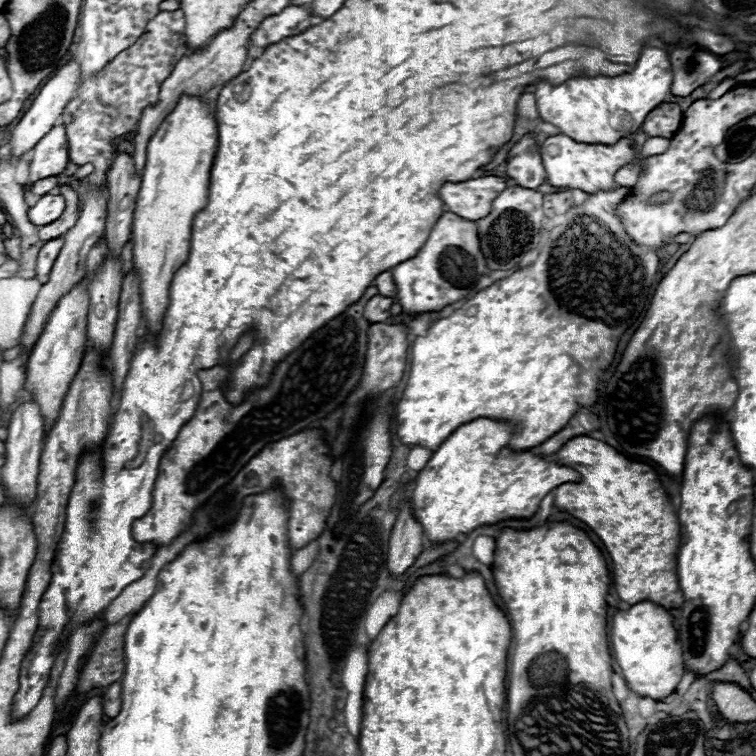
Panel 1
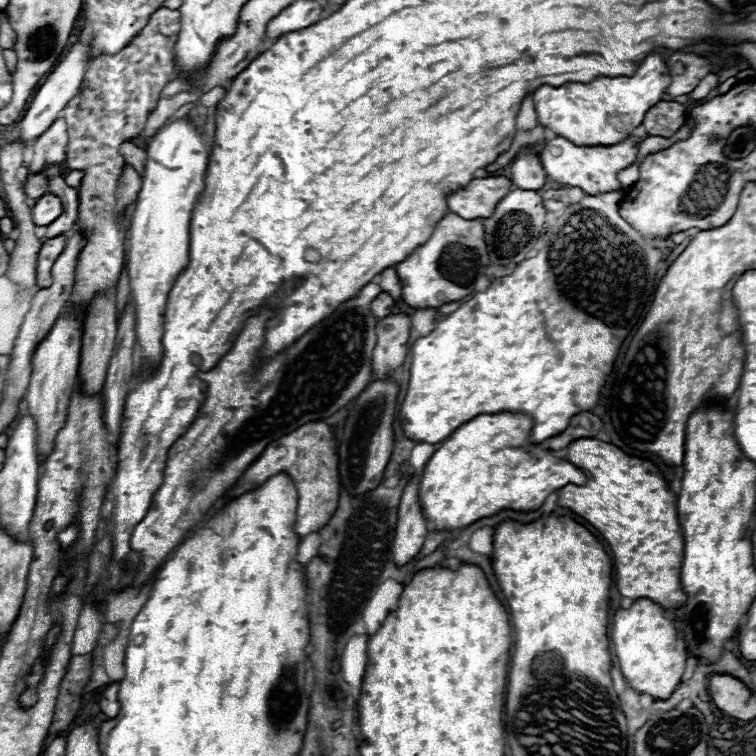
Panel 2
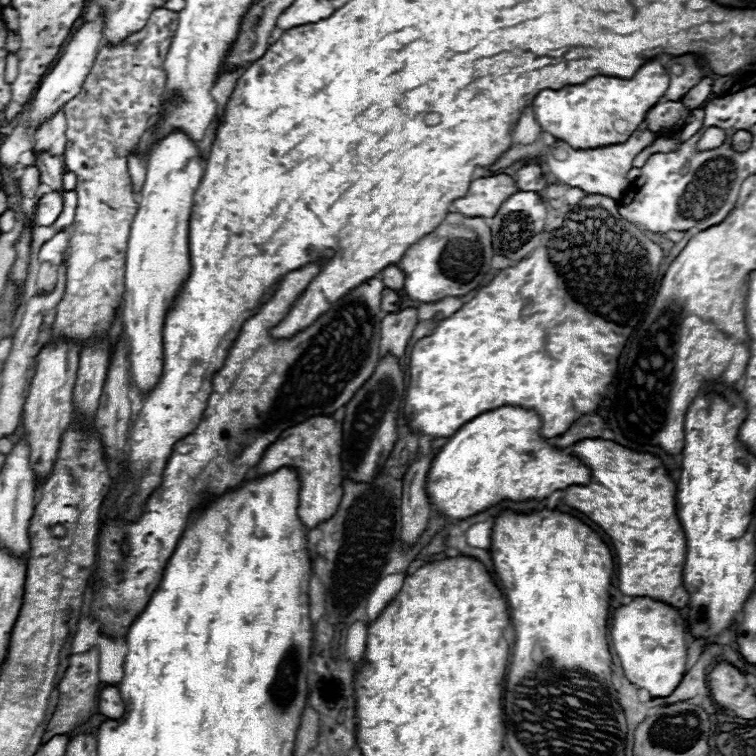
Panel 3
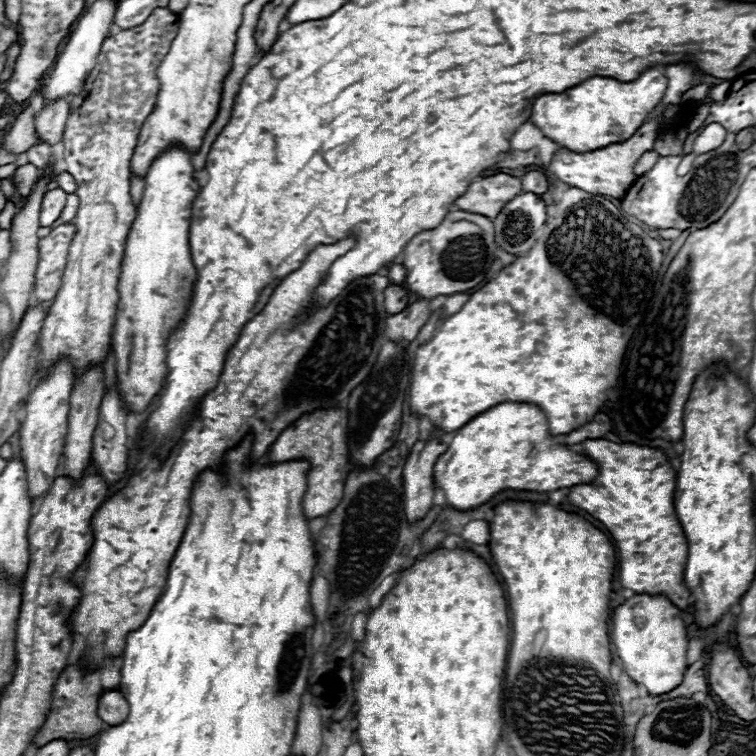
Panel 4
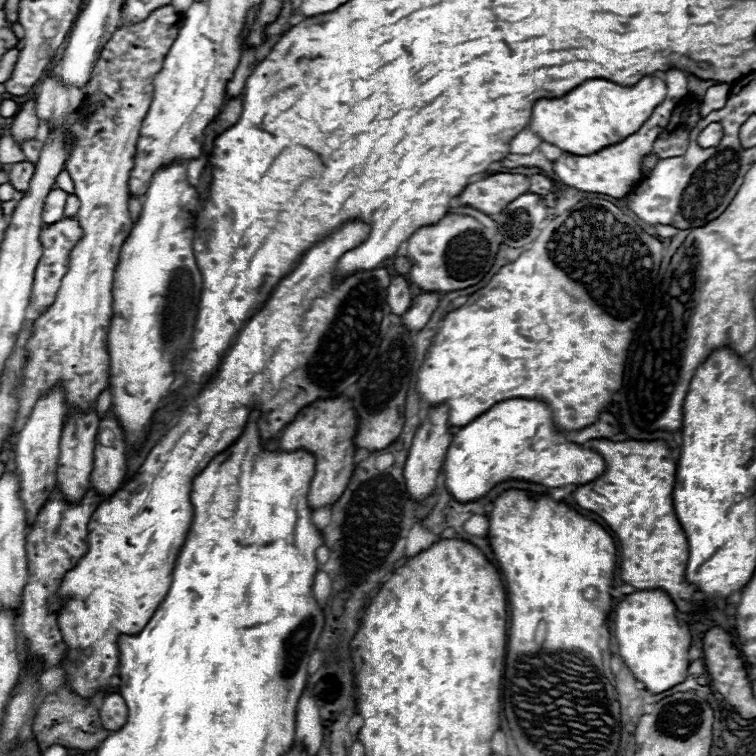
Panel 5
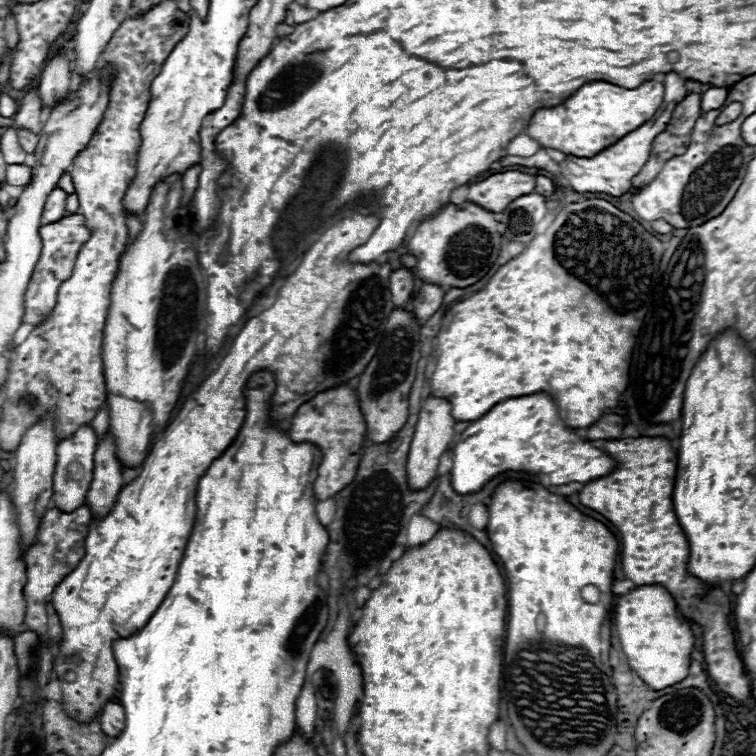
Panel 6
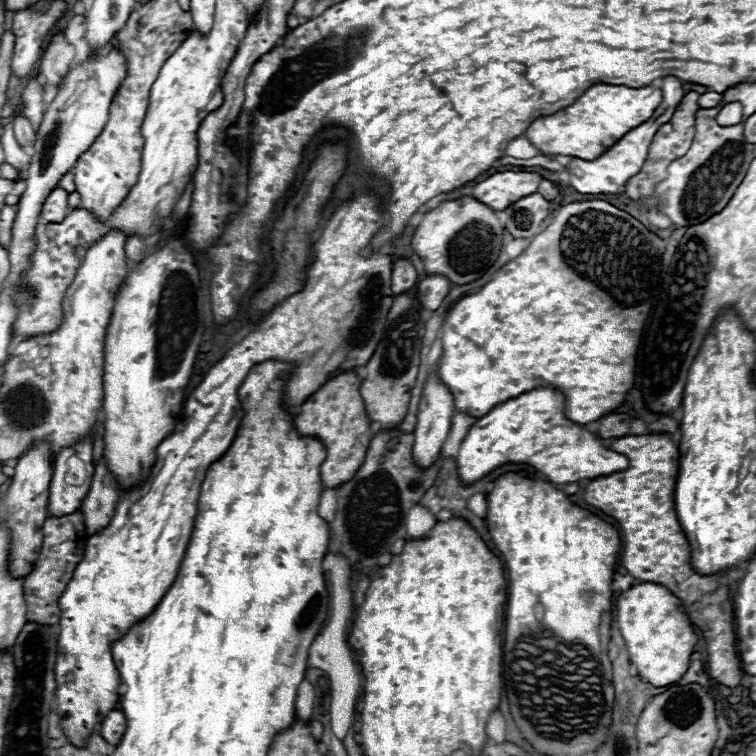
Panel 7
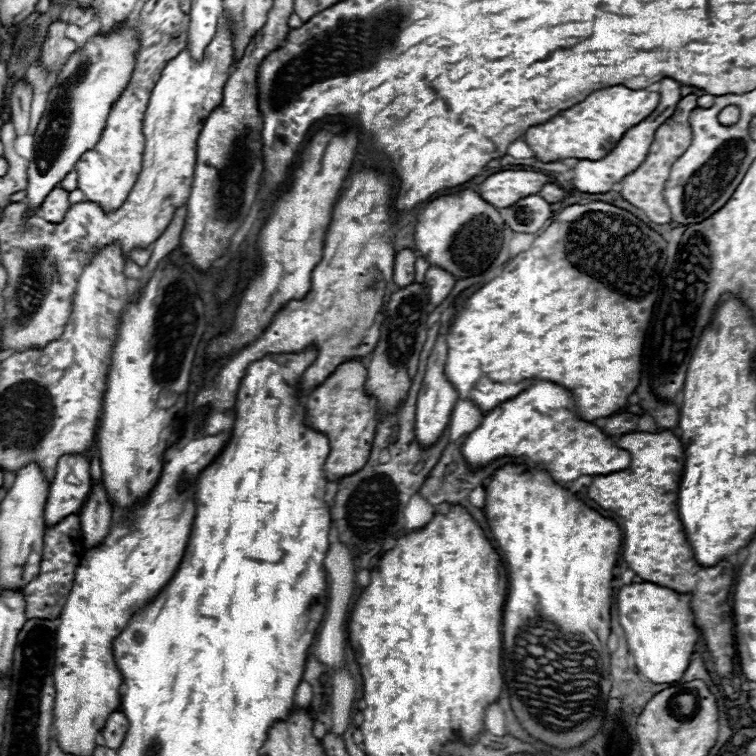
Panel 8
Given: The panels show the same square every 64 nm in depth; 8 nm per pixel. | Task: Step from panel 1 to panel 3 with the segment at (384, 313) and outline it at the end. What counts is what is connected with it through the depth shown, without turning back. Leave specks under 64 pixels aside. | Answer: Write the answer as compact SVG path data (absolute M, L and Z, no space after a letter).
M384 288L382 292L382 302L380 302L380 308L384 312L396 312L398 310L398 302L400 302L400 296L394 292L394 290L388 290Z

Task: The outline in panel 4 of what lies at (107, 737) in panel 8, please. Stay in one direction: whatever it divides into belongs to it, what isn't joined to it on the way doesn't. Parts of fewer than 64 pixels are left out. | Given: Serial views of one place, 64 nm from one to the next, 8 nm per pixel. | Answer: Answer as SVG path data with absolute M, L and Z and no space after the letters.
M118 690L102 692L102 696L98 700L98 716L110 726L124 722L128 716L128 704L126 704L124 696Z

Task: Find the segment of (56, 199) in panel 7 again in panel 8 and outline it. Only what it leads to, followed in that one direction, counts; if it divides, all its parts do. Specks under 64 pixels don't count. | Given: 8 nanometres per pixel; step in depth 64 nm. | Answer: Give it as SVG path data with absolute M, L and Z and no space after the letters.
M54 188L46 198L44 204L38 208L38 216L44 218L46 222L62 222L66 212L70 210L70 202L68 202L68 192L64 192L62 188Z

